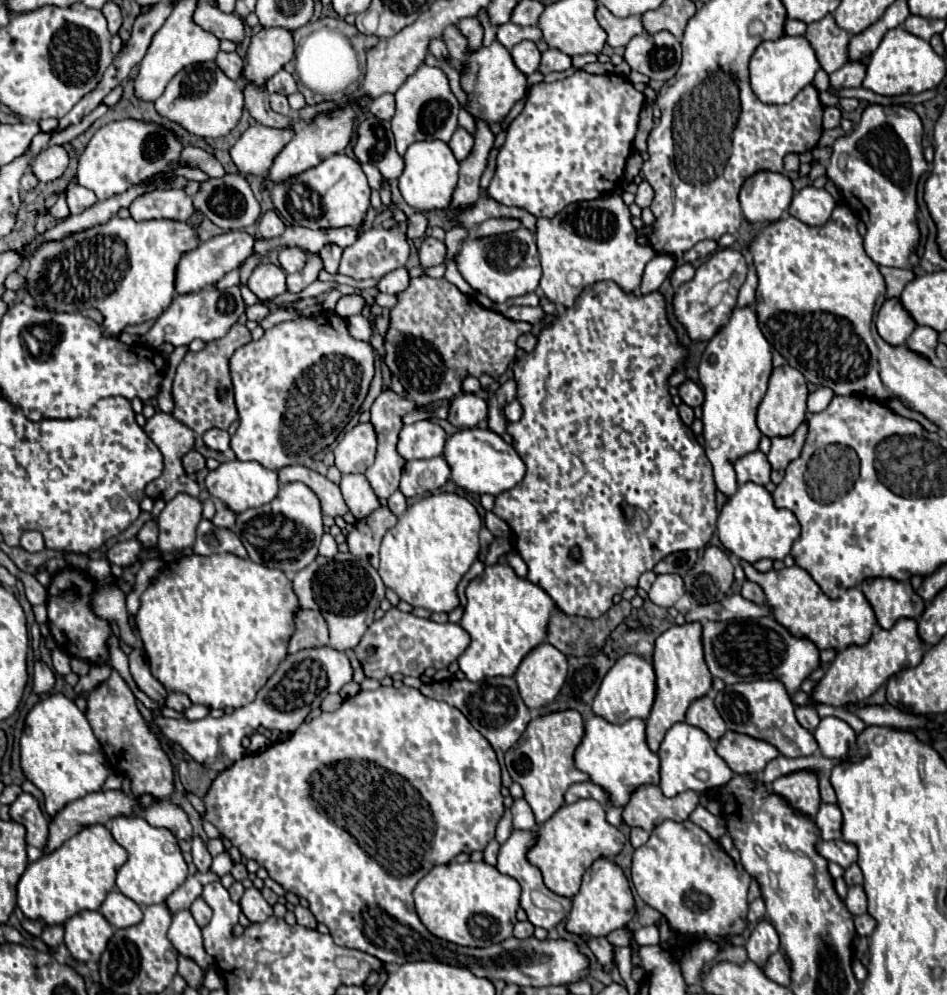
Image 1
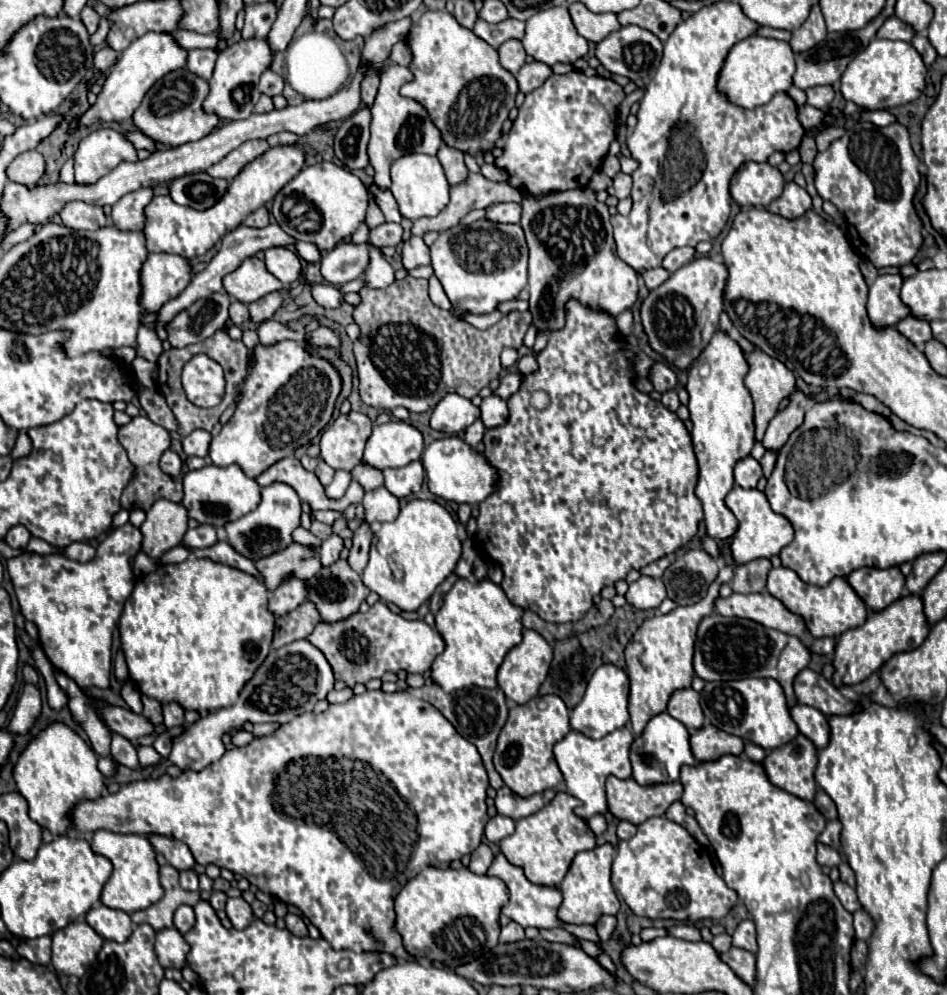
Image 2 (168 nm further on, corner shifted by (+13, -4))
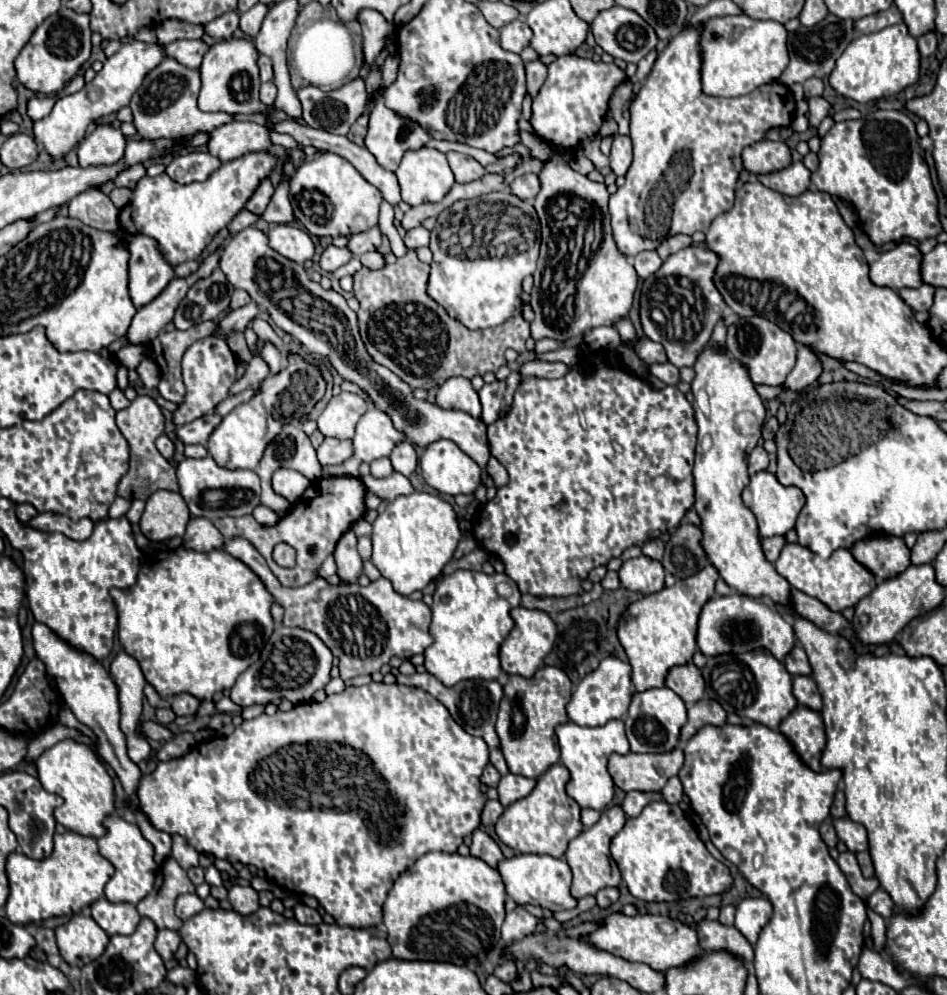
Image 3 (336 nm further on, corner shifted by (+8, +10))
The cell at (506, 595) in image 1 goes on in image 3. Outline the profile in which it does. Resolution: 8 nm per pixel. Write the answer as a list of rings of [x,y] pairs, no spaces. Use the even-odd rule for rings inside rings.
[[[456,570],[446,576],[434,592],[430,624],[434,644],[424,652],[426,670],[444,686],[454,686],[468,678],[496,680],[502,672],[498,658],[500,644],[514,628],[514,620],[510,616],[514,606],[520,606],[520,592],[506,574]]]

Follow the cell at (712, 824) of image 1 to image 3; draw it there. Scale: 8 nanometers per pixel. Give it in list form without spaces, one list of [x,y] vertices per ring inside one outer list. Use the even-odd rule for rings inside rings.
[[[674,776],[670,778],[670,782],[662,788],[662,796],[668,804],[680,804],[682,802],[682,796],[684,796],[684,790],[682,790],[682,782]]]

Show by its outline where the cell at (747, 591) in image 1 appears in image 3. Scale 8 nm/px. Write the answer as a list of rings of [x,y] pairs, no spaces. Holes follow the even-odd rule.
[[[778,536],[778,538],[764,538],[762,540],[762,552],[766,556],[768,562],[776,562],[780,550],[784,546],[784,536]]]

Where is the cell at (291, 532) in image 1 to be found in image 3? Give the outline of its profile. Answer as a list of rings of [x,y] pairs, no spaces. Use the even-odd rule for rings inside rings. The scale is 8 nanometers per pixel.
[[[278,468],[272,476],[272,490],[278,496],[286,498],[288,502],[298,502],[308,486],[310,486],[310,480],[302,478],[302,474],[298,474],[296,470]]]

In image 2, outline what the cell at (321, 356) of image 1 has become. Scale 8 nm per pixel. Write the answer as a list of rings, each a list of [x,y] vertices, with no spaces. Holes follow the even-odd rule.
[[[285,340],[285,342],[273,344],[273,346],[257,344],[255,364],[251,368],[251,374],[245,378],[245,382],[241,386],[241,402],[237,404],[231,420],[211,440],[211,446],[209,446],[211,462],[215,466],[237,464],[249,478],[257,478],[263,470],[267,470],[277,460],[281,460],[285,456],[293,456],[293,452],[299,446],[311,444],[311,440],[331,420],[339,390],[341,390],[339,374],[327,360],[317,358],[313,354],[313,350],[303,348],[293,340]]]

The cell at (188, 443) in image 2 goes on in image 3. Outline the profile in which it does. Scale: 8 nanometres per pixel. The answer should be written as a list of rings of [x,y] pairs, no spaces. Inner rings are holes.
[[[204,414],[204,416],[196,418],[194,422],[188,422],[188,424],[180,426],[176,434],[184,444],[202,444],[202,446],[206,446],[208,436],[220,424],[220,420],[222,418],[216,416],[216,414]]]

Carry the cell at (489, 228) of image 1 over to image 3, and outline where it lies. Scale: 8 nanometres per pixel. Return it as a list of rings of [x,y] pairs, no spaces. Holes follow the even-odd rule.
[[[524,174],[514,178],[514,182],[510,184],[510,194],[518,196],[520,200],[532,202],[538,194],[538,176],[536,174]]]

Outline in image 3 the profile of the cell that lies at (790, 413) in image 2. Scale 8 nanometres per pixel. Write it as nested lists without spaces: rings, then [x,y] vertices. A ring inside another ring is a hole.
[[[798,346],[798,360],[792,372],[786,378],[786,390],[792,392],[804,392],[818,384],[818,376],[822,374],[822,366],[816,354],[810,354],[806,346]]]

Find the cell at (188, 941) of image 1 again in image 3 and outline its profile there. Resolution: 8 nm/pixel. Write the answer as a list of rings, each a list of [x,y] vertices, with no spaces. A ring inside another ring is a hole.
[[[168,928],[160,930],[158,936],[156,936],[156,952],[164,960],[170,960],[170,958],[174,958],[180,942],[182,942],[182,938],[180,938],[180,934],[176,930],[168,930]]]

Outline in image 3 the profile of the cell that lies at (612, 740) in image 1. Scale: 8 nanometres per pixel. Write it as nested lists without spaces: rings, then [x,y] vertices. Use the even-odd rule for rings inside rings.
[[[610,720],[604,726],[598,728],[584,728],[574,722],[560,724],[556,728],[558,736],[558,746],[560,746],[560,756],[562,764],[570,770],[570,782],[566,786],[566,792],[570,798],[574,798],[580,808],[594,808],[594,810],[604,810],[614,796],[614,782],[608,774],[608,756],[610,754],[628,754],[630,744],[624,734],[624,722],[622,720]]]

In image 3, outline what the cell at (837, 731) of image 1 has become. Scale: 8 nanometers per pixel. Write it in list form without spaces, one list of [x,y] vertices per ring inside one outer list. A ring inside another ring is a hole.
[[[796,676],[792,682],[792,690],[800,706],[806,706],[814,712],[822,710],[822,696],[818,692],[816,682],[810,676]]]

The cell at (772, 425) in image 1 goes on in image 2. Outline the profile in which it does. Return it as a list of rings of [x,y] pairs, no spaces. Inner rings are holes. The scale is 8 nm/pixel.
[[[759,348],[745,352],[745,360],[749,364],[745,386],[755,402],[755,438],[761,442],[769,420],[777,414],[779,402],[793,392],[795,376],[781,360],[773,360]]]

